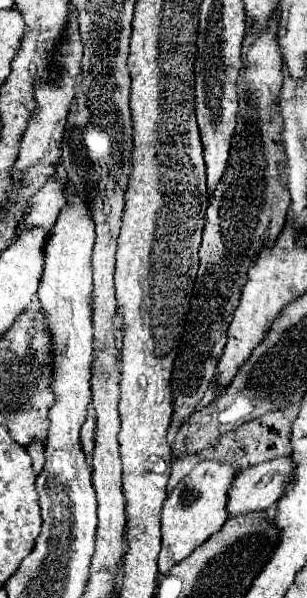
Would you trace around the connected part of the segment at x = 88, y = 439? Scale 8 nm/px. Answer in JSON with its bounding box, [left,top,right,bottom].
[80,407,96,457]

